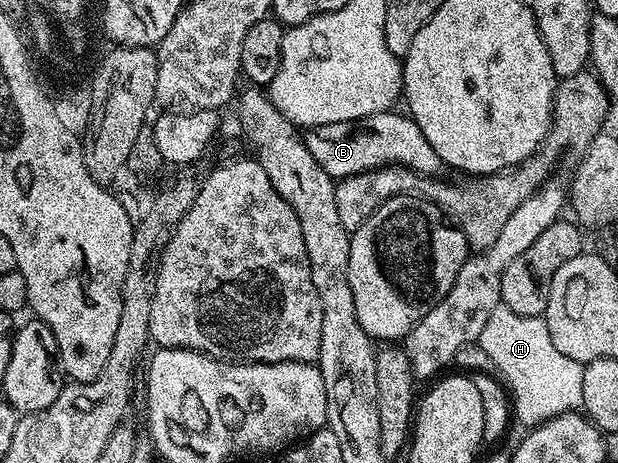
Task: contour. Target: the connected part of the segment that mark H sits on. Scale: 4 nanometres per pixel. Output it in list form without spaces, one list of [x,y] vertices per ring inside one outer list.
[[[500,304],[484,324],[479,343],[495,367],[499,367],[501,381],[507,386],[511,398],[512,412],[525,427],[541,425],[553,417],[582,408],[585,365],[575,359],[567,359],[567,355],[551,343],[551,331],[547,331],[544,316],[515,315],[515,311]]]

